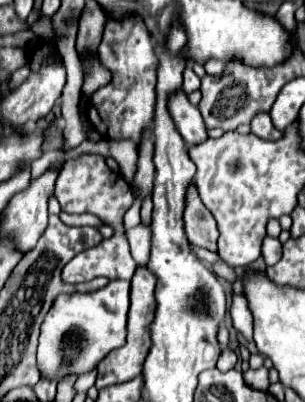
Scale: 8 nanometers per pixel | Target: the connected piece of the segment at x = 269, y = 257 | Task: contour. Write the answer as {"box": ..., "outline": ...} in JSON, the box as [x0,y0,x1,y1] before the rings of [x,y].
{"box":[262,236,282,266],"outline":[[[266,236],[264,244],[262,244],[262,256],[266,260],[266,266],[276,264],[276,260],[280,260],[280,256],[282,256],[282,244],[280,244],[280,240],[272,238],[272,236]]]}

